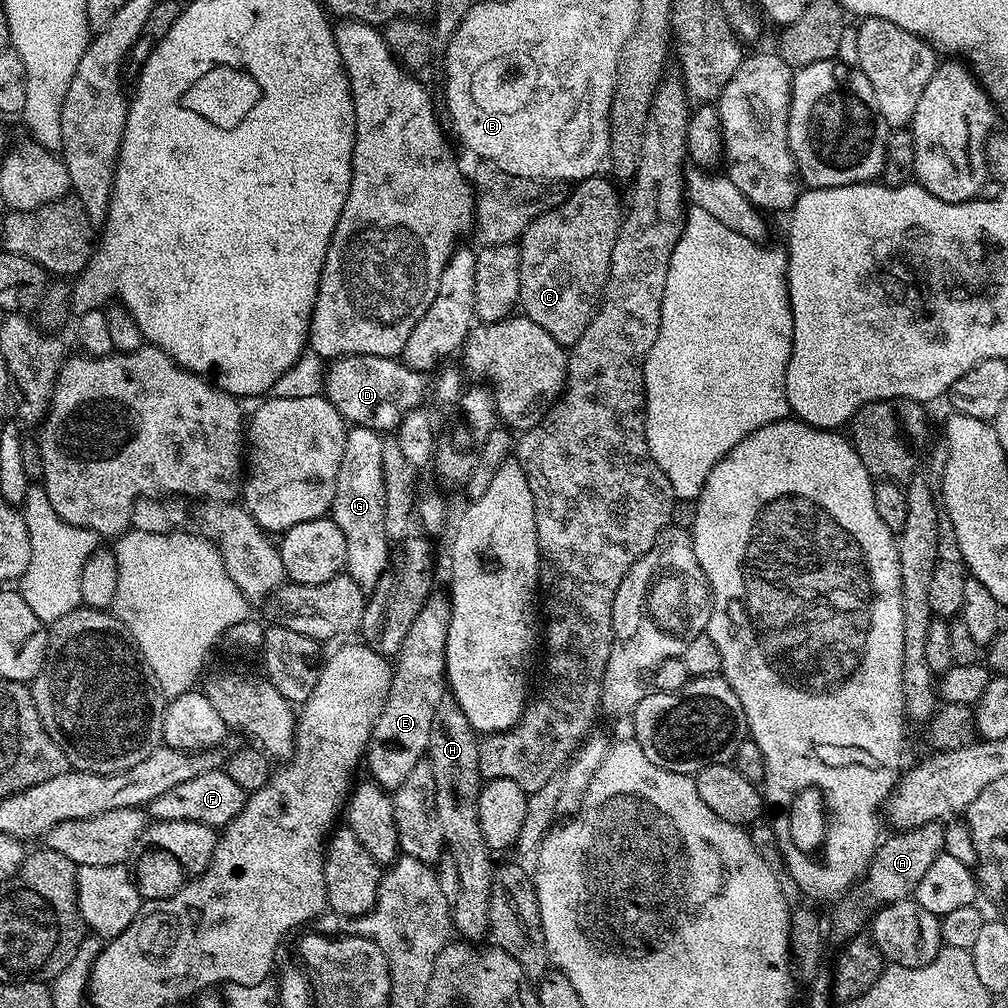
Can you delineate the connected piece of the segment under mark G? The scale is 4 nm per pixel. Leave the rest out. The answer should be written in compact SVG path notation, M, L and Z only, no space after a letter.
M349 427L342 462L338 466L336 493L332 499L330 519L346 534L346 572L358 586L372 590L388 568L390 541L384 525L386 486L382 478L382 446L385 437L379 431Z

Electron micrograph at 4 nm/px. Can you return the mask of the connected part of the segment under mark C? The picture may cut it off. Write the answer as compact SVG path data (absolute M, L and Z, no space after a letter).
M597 174L579 181L575 185L573 192L569 191L564 197L564 202L557 208L551 208L548 212L543 212L539 218L528 223L528 228L520 235L518 247L520 250L520 302L519 307L522 309L523 315L530 318L530 322L538 322L538 326L542 326L542 330L546 330L546 334L550 334L550 338L554 338L554 342L570 346L574 342L578 342L578 338L582 338L582 330L586 330L586 326L592 321L592 313L598 307L598 301L604 290L604 283L608 277L610 270L610 254L614 254L614 242L618 238L618 230L620 229L620 221L622 219L622 196L616 193L617 185L611 179L603 180L603 175Z

